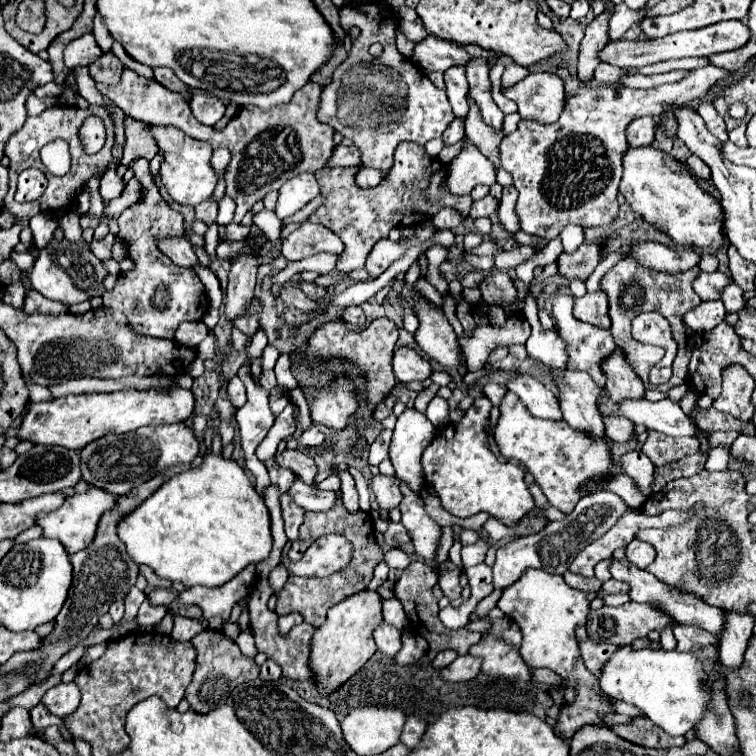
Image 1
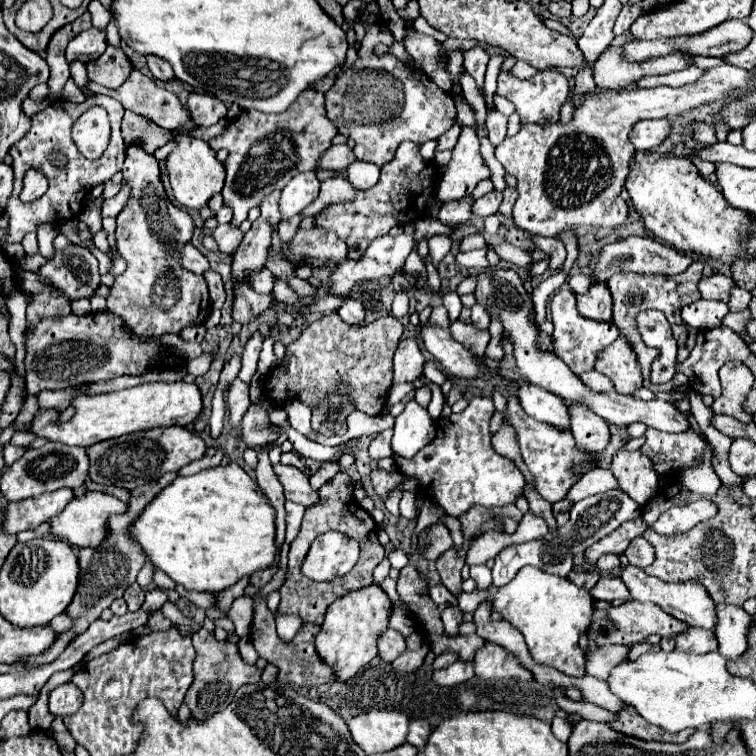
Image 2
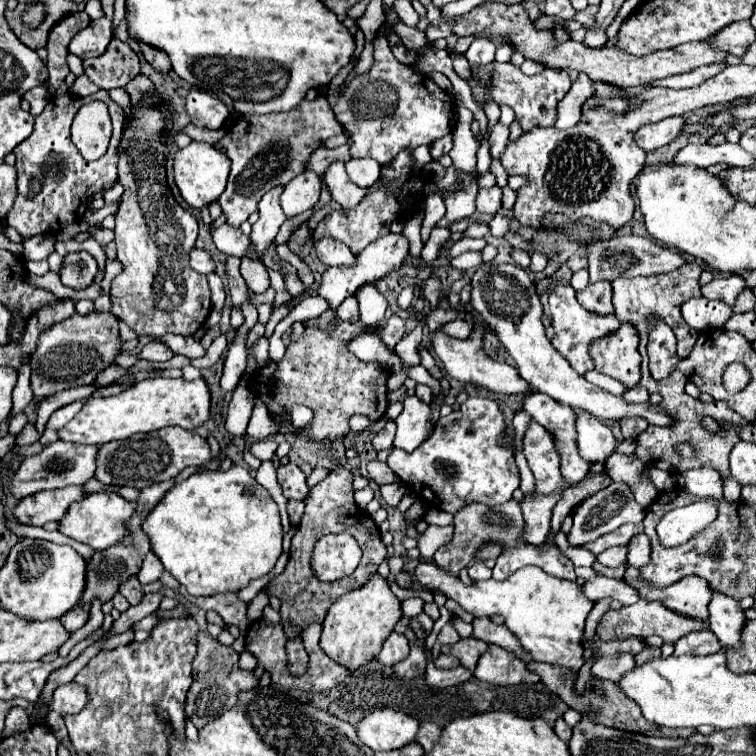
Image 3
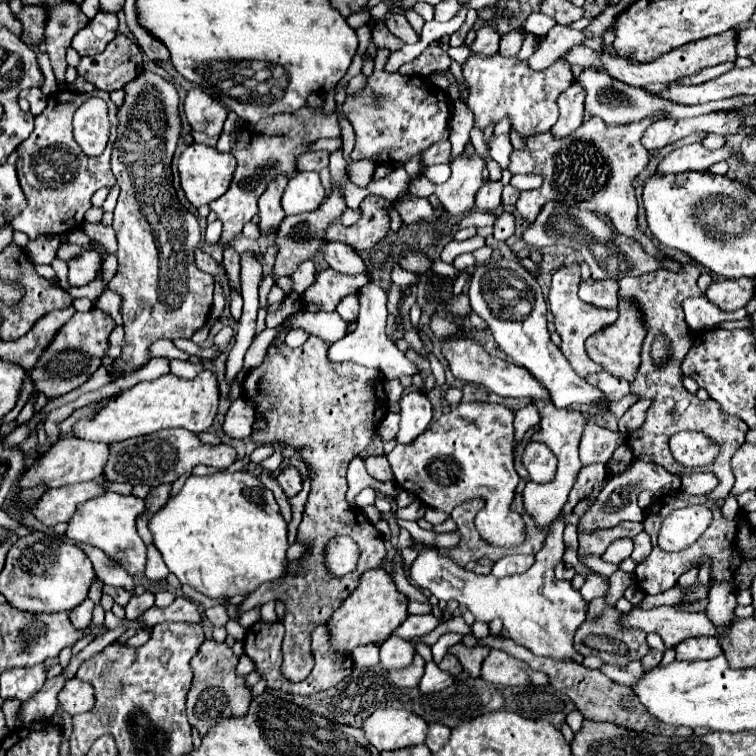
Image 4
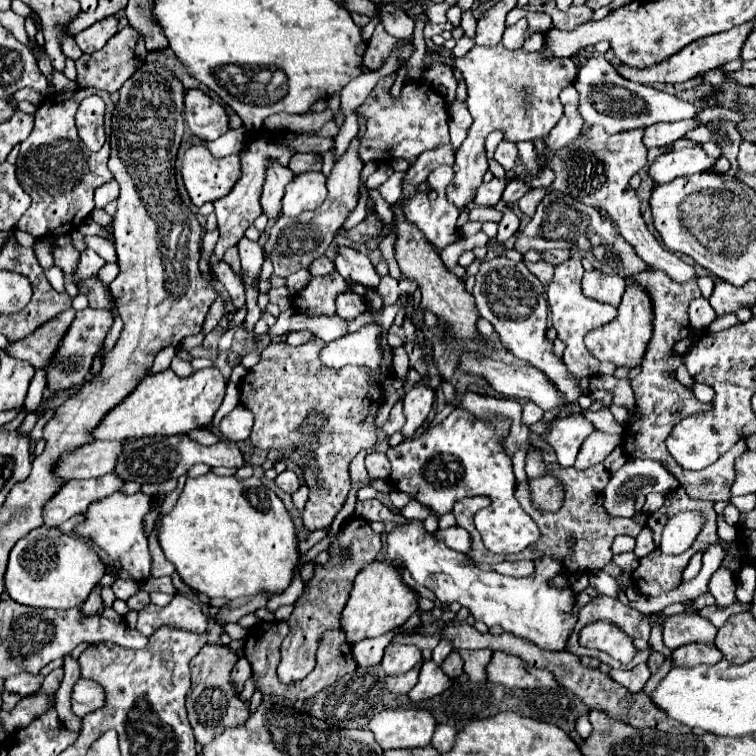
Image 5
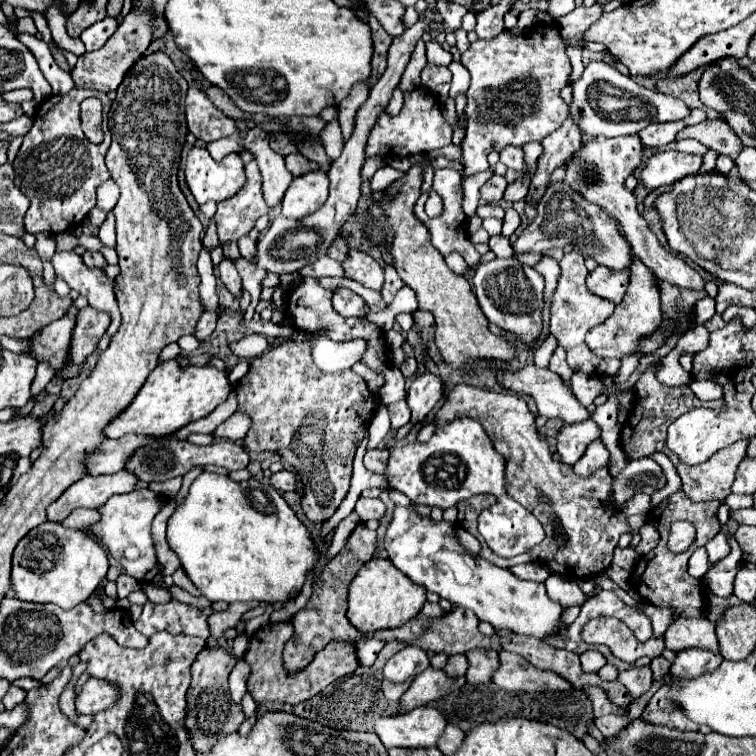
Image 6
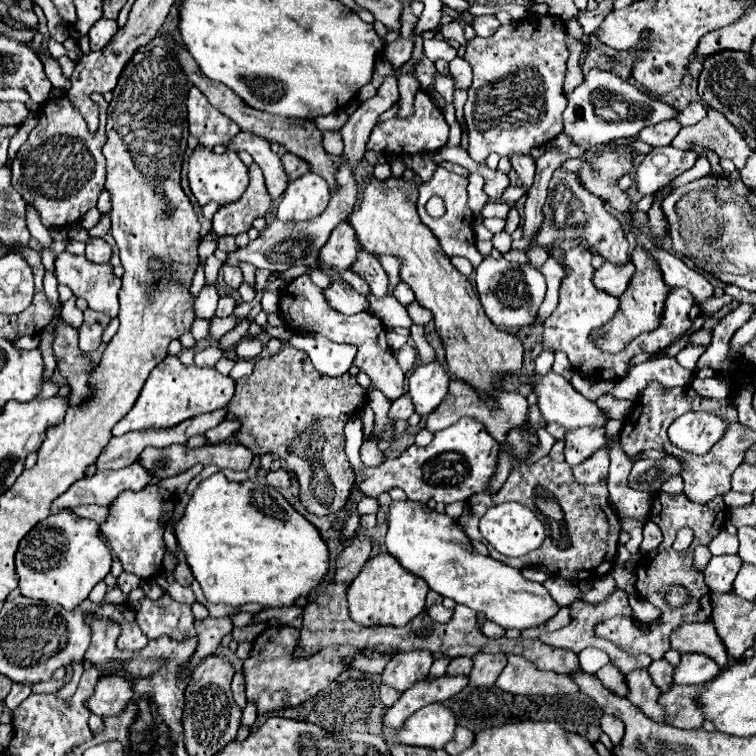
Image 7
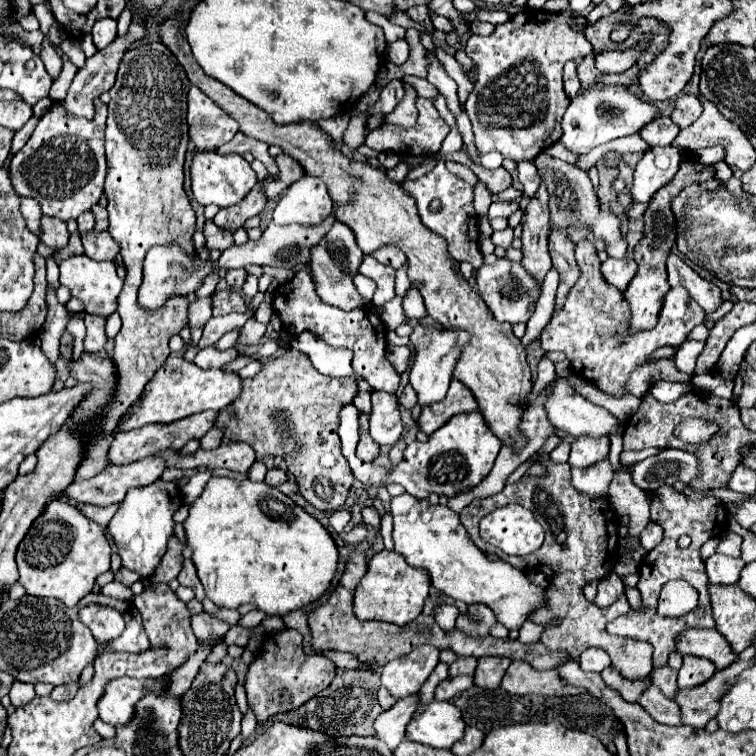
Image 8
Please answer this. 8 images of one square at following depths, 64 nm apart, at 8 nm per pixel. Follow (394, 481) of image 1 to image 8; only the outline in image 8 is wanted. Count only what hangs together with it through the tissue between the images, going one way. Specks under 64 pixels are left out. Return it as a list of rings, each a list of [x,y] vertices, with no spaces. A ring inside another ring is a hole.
[[[360,412],[360,442],[356,446],[356,454],[364,462],[372,462],[378,456],[378,444],[368,434],[368,416]]]

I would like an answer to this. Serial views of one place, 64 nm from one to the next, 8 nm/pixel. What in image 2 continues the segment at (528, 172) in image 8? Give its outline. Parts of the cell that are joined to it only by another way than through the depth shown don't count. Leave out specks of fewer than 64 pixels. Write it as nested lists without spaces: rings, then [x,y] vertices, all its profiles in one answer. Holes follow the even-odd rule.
[[[490,112],[486,116],[486,126],[490,132],[490,142],[496,148],[496,144],[500,144],[500,140],[506,138],[506,116],[502,116],[500,112]]]

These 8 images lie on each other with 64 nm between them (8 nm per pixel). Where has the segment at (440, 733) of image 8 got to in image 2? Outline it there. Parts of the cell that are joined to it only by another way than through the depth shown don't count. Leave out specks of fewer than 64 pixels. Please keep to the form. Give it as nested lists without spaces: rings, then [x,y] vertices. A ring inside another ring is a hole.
[[[370,710],[348,722],[352,738],[366,754],[388,752],[406,742],[410,718],[396,710]]]

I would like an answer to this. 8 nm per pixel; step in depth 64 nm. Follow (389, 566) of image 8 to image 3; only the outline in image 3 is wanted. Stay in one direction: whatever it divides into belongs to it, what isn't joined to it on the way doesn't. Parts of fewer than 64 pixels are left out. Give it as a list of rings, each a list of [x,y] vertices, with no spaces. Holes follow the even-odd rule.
[[[376,572],[370,576],[368,584],[344,594],[340,600],[336,600],[336,604],[332,604],[322,624],[324,630],[320,646],[332,660],[354,672],[356,668],[378,656],[384,640],[394,632],[394,626],[398,624],[400,618],[402,618],[402,602],[394,596],[386,578],[382,578]]]

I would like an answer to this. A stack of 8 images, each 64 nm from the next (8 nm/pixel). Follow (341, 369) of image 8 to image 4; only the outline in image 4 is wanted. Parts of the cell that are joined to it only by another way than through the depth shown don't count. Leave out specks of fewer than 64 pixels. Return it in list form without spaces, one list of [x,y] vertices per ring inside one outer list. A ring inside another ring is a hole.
[[[368,282],[366,286],[360,288],[358,292],[360,296],[360,316],[358,316],[358,326],[354,332],[346,334],[342,340],[334,342],[328,348],[328,360],[332,362],[356,362],[356,364],[364,364],[366,368],[374,368],[378,372],[382,372],[384,378],[392,380],[392,378],[400,378],[402,374],[416,374],[418,368],[406,360],[404,352],[400,352],[392,340],[388,340],[386,336],[386,318],[388,318],[388,310],[386,310],[386,292],[374,284]]]

